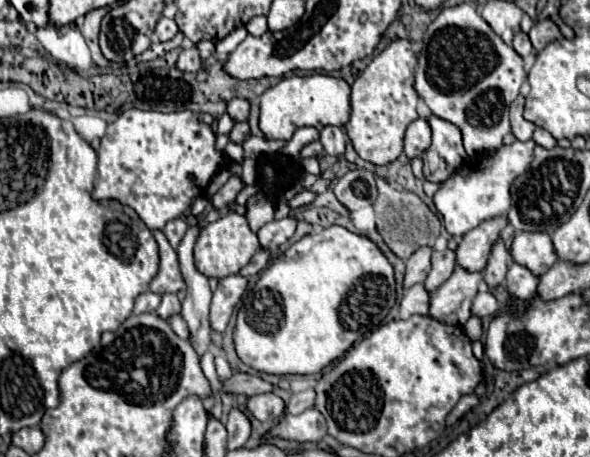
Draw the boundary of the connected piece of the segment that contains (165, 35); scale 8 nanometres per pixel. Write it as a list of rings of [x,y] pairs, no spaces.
[[[160,17],[158,25],[156,25],[156,35],[160,41],[168,41],[178,33],[178,25],[174,23],[174,19],[168,17]]]

